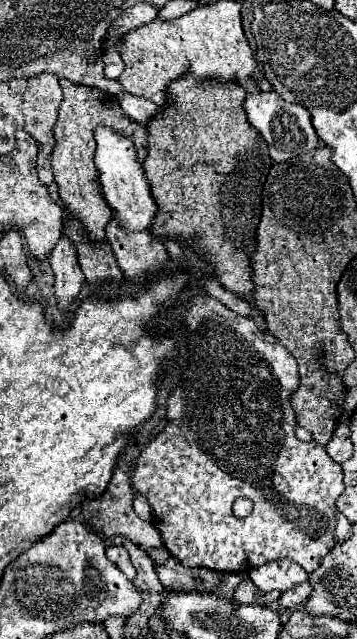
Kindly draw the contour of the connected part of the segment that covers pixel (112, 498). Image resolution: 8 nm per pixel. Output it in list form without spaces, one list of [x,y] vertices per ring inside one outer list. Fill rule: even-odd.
[[[117,467],[105,493],[93,499],[85,499],[81,503],[81,515],[87,523],[102,523],[101,532],[106,537],[122,535],[139,545],[143,550],[150,548],[164,547],[164,543],[160,532],[153,522],[145,522],[137,517],[137,513],[133,511],[133,489],[131,489],[131,481],[129,481],[129,473],[123,471],[123,467]]]

